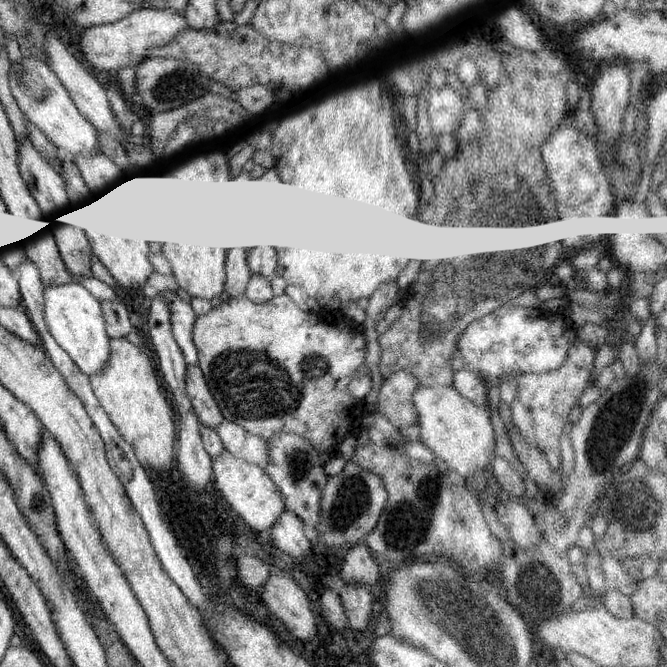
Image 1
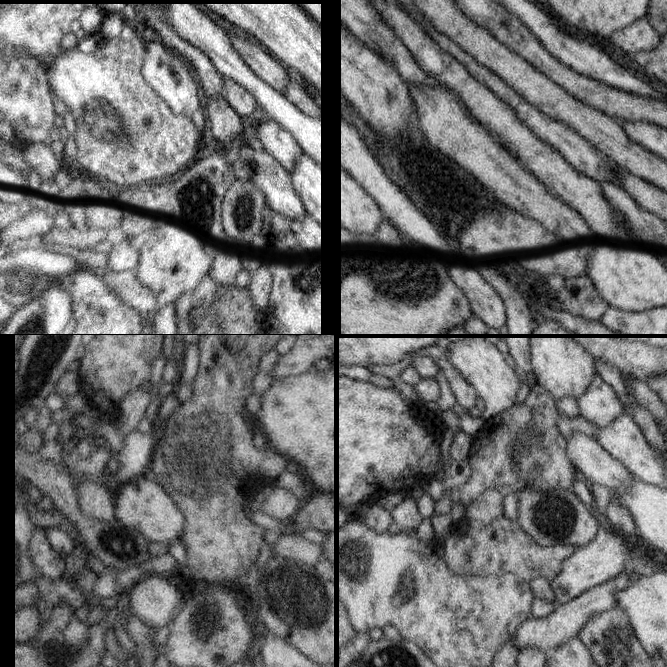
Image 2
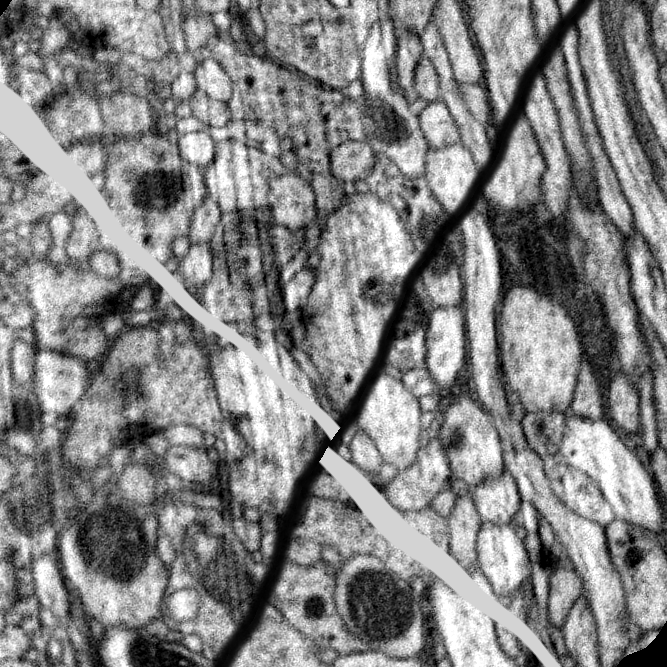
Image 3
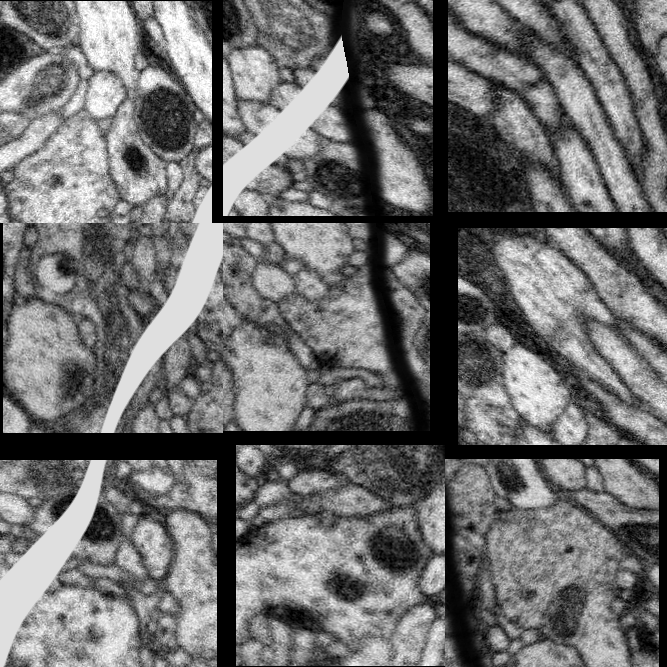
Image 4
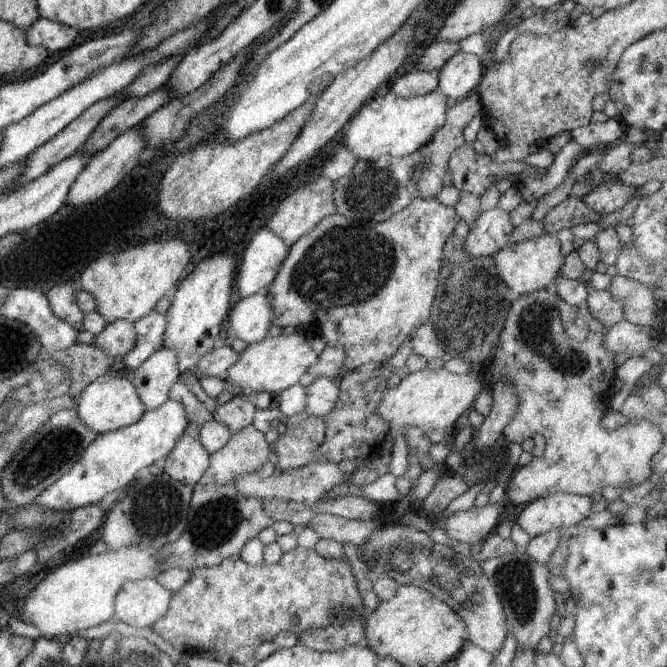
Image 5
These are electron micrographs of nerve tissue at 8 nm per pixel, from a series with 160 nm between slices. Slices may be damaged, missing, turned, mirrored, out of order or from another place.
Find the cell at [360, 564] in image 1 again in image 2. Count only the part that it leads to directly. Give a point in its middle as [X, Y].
[224, 125]

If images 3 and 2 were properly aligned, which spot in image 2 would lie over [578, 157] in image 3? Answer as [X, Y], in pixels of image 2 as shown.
[444, 82]

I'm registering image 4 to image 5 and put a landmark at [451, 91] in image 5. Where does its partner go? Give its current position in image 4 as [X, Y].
[554, 482]

